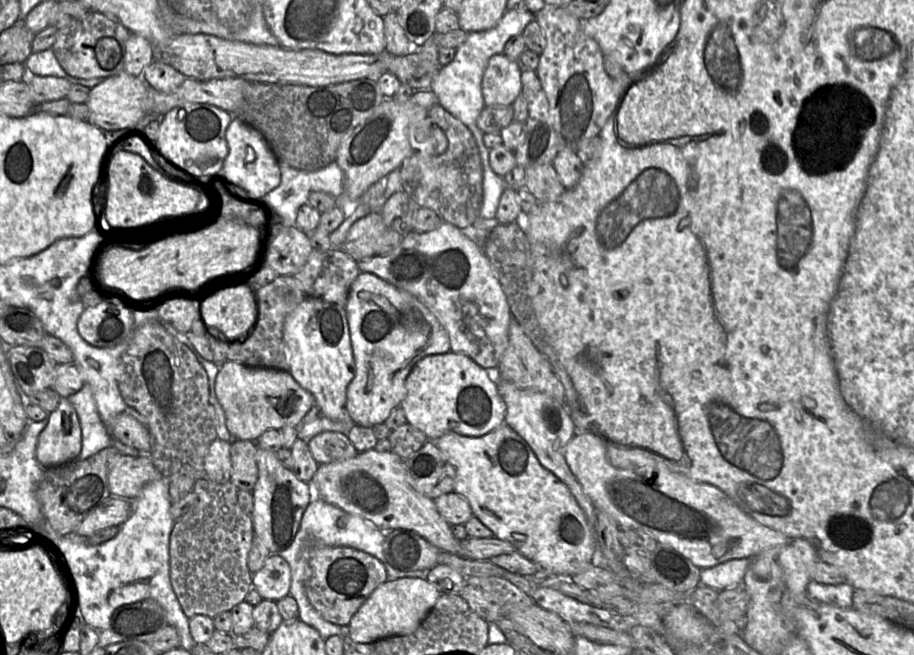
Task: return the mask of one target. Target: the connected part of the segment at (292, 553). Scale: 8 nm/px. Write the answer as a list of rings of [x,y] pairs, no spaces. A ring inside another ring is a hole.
[[[318,498],[318,499],[312,500],[310,504],[308,505],[308,507],[306,508],[303,514],[302,520],[301,520],[300,528],[292,544],[279,553],[272,553],[272,554],[279,554],[290,565],[290,568],[291,568],[290,595],[295,598],[298,604],[298,608],[299,608],[298,618],[304,623],[314,627],[319,632],[319,634],[321,635],[323,639],[327,639],[333,635],[346,637],[349,635],[349,626],[336,625],[336,624],[328,622],[317,612],[317,610],[309,602],[306,596],[306,592],[305,592],[305,581],[309,577],[308,552],[314,546],[338,546],[338,547],[345,546],[345,547],[355,548],[357,550],[364,551],[374,556],[378,560],[380,560],[385,566],[385,569],[388,575],[388,580],[396,580],[399,578],[421,578],[421,579],[427,578],[428,570],[416,570],[416,571],[405,572],[405,571],[397,570],[396,568],[391,566],[389,562],[386,560],[386,557],[383,552],[384,540],[385,540],[385,532],[379,529],[377,526],[375,526],[372,522],[365,520],[358,515],[350,514],[337,506],[334,506],[332,504],[325,502],[321,498]]]

